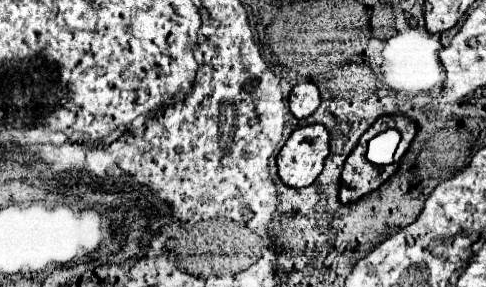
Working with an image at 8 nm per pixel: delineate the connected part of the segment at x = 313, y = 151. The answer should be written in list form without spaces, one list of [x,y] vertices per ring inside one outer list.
[[[306,125],[286,139],[276,157],[278,175],[284,185],[300,189],[320,175],[328,149],[328,131],[322,125]]]

